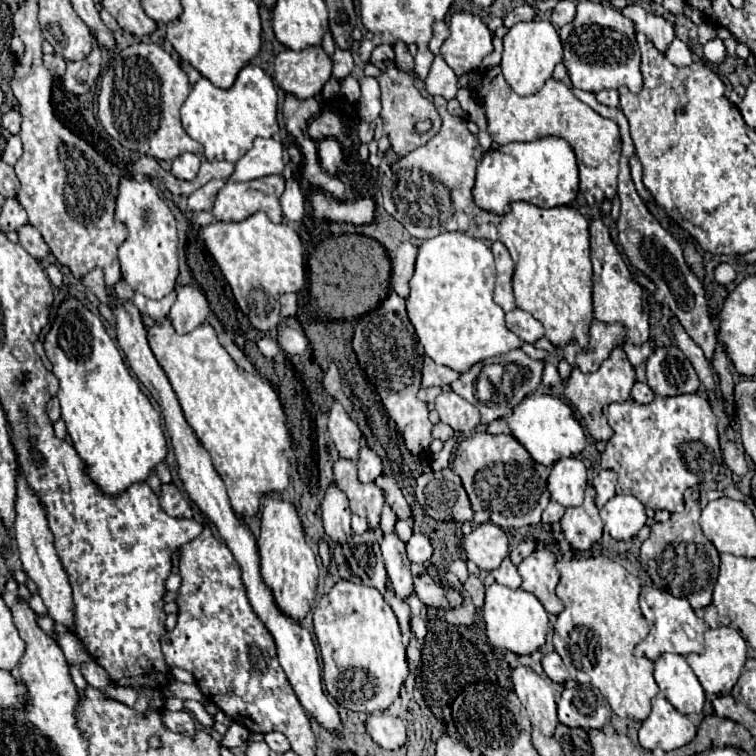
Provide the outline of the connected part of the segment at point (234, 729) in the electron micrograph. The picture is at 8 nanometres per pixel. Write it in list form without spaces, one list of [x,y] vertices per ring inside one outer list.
[[[234,722],[234,724],[229,727],[220,744],[229,749],[236,748],[236,746],[242,746],[242,744],[248,740],[248,734],[250,734],[250,732],[248,732],[246,726]]]

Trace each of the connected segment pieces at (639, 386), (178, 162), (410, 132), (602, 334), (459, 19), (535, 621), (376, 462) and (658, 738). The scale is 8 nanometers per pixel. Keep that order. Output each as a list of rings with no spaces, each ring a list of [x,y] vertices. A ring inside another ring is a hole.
[[[636,382],[632,388],[632,400],[636,400],[638,404],[648,404],[654,400],[654,392],[646,382]]]
[[[180,154],[172,162],[172,174],[180,180],[194,180],[200,168],[200,156],[198,154]]]
[[[390,66],[386,70],[382,70],[382,74],[378,76],[380,88],[382,88],[382,120],[384,120],[384,132],[390,138],[390,146],[398,156],[406,156],[410,150],[426,144],[438,130],[440,130],[440,118],[438,112],[434,108],[434,104],[430,100],[426,100],[424,96],[420,96],[420,92],[416,90],[412,76],[400,72],[396,66]],[[420,120],[430,120],[432,128],[426,134],[414,134],[414,126]]]
[[[594,320],[590,328],[590,344],[582,350],[578,344],[568,344],[564,348],[564,360],[570,366],[580,368],[582,372],[596,372],[600,364],[610,356],[614,350],[614,330],[610,326],[602,326],[602,322]]]
[[[466,12],[454,14],[448,28],[450,36],[444,40],[440,56],[456,76],[464,76],[476,70],[484,56],[492,52],[492,32],[478,16]]]
[[[492,584],[486,588],[486,602],[484,602],[484,626],[488,642],[494,648],[510,650],[518,656],[528,656],[540,650],[546,642],[548,634],[548,612],[540,604],[540,600],[524,590],[512,590],[502,584]]]
[[[364,446],[358,458],[358,478],[366,484],[366,482],[374,482],[380,474],[382,474],[382,460],[374,450]]]
[[[660,694],[652,700],[652,714],[642,722],[638,732],[642,748],[662,748],[664,752],[686,746],[694,736],[696,726],[688,720],[688,716],[676,712],[676,708]]]

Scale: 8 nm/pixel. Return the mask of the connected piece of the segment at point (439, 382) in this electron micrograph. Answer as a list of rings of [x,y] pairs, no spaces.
[[[424,358],[424,368],[422,368],[422,386],[446,386],[452,384],[460,374],[452,368],[438,366],[430,358]]]

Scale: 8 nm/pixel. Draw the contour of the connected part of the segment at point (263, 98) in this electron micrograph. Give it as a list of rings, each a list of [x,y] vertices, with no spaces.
[[[248,64],[228,90],[216,88],[210,80],[200,78],[182,106],[182,126],[204,146],[204,158],[208,162],[236,162],[250,150],[254,138],[270,138],[278,132],[276,108],[278,94],[272,78],[262,68]]]

